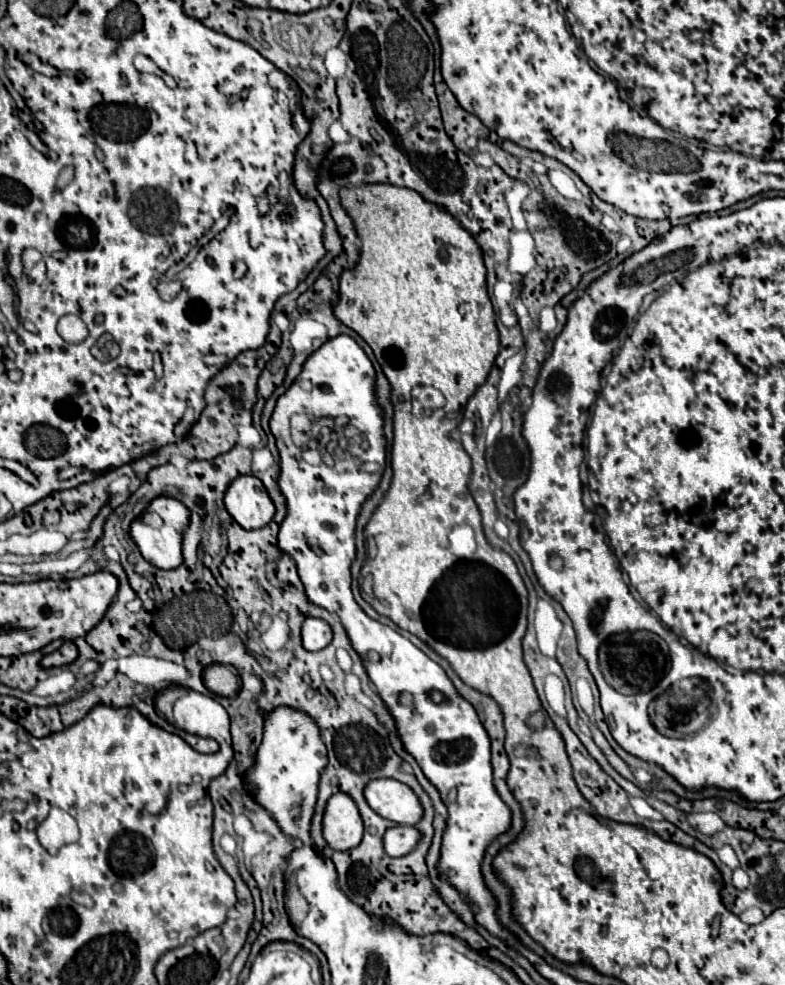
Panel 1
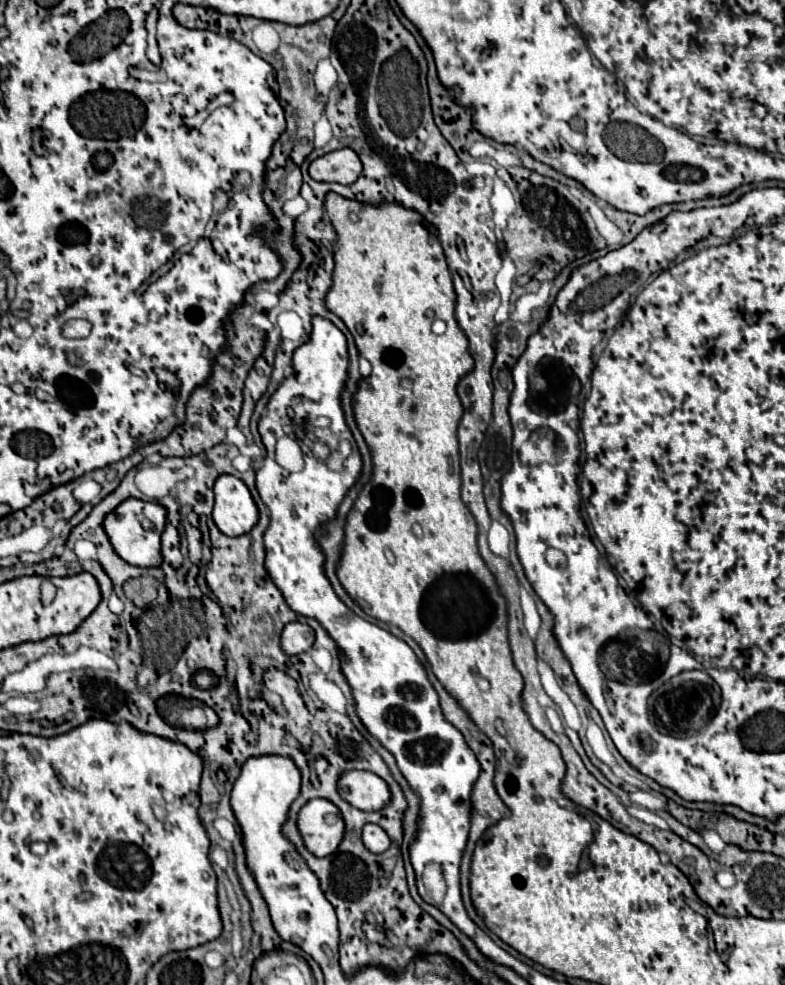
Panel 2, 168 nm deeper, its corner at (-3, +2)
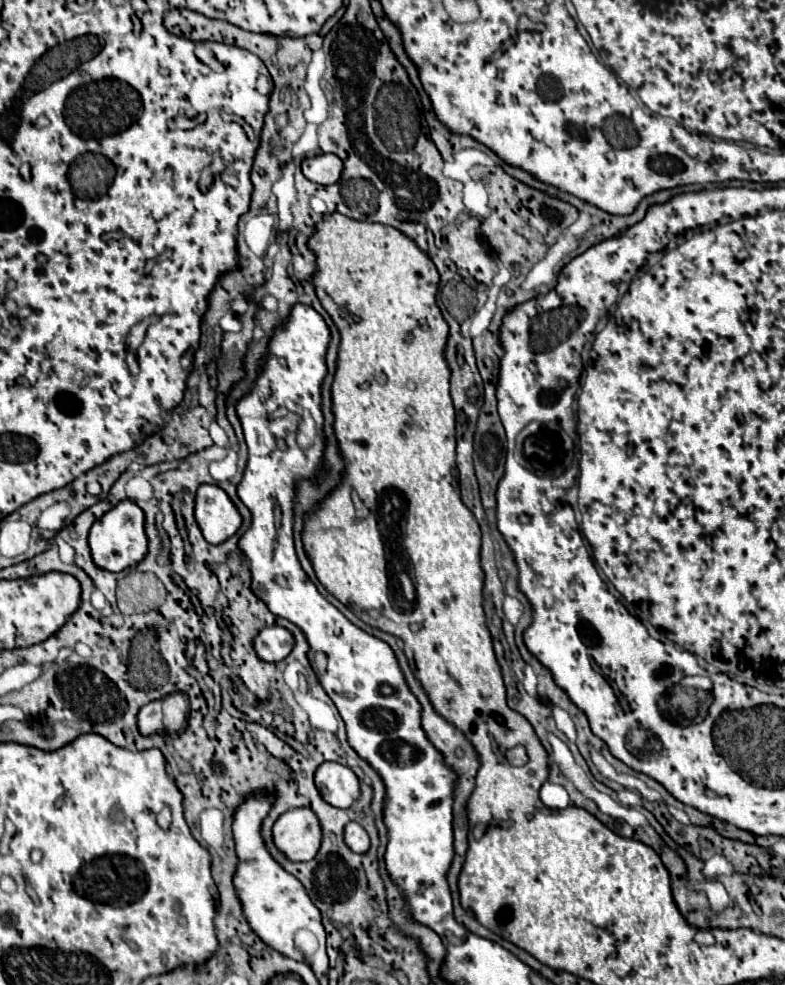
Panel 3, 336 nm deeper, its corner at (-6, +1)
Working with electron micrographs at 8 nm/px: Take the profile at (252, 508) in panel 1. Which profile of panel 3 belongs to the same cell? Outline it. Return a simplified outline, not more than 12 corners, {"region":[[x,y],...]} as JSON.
{"region":[[200,485],[196,521],[218,545],[240,529],[242,515],[224,489]]}

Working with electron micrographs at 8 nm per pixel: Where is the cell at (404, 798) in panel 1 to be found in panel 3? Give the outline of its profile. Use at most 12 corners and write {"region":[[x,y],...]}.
{"region":[[322,763],[316,785],[340,809],[360,799],[360,779],[340,763]]}

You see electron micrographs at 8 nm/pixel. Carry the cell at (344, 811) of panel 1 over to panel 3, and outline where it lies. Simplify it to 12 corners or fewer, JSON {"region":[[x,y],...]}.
{"region":[[290,809],[274,843],[292,861],[312,861],[322,829],[312,809]]}

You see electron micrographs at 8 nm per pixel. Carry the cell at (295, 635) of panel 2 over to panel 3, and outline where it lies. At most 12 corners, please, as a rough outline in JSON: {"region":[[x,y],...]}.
{"region":[[266,627],[254,639],[260,659],[278,663],[294,649],[284,627]]}

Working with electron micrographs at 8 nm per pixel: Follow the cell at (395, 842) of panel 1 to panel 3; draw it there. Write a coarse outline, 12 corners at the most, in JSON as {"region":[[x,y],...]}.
{"region":[[360,823],[346,825],[344,841],[354,853],[370,849],[370,837]]}

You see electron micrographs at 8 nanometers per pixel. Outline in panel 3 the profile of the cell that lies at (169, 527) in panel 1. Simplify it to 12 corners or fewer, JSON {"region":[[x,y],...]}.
{"region":[[120,501],[90,529],[100,569],[124,571],[148,553],[144,511]]}

